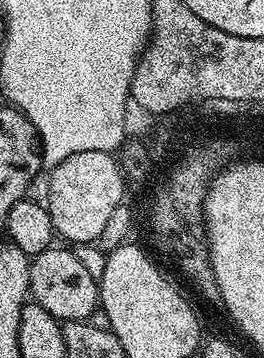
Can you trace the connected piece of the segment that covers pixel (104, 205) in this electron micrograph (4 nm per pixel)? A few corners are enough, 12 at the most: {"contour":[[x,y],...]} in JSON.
{"contour":[[109,152],[51,167],[46,205],[68,244],[95,243],[125,201]]}

